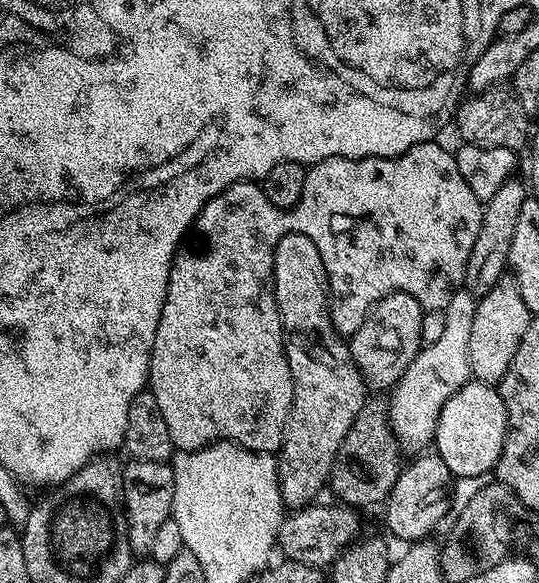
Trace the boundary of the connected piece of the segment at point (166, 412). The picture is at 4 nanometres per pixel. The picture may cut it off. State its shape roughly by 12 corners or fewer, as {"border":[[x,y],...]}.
{"border":[[437,141],[253,181],[177,248],[148,390],[178,452],[280,452],[273,250],[311,237],[352,337],[444,311],[483,203]]}

